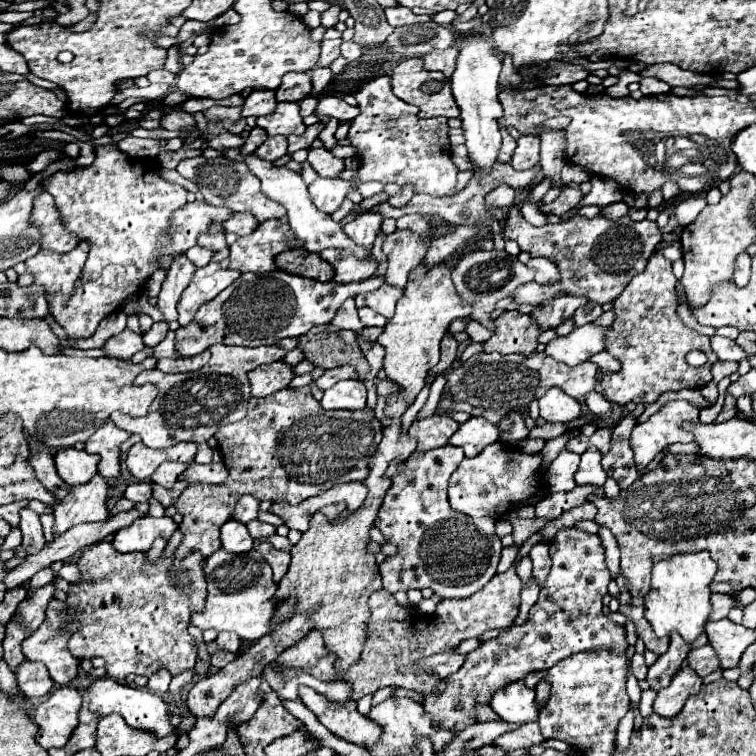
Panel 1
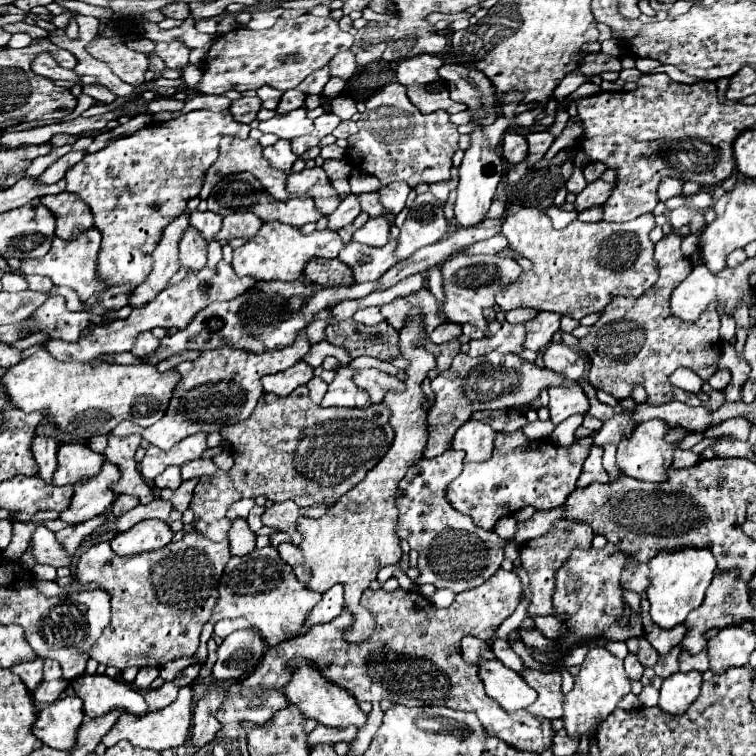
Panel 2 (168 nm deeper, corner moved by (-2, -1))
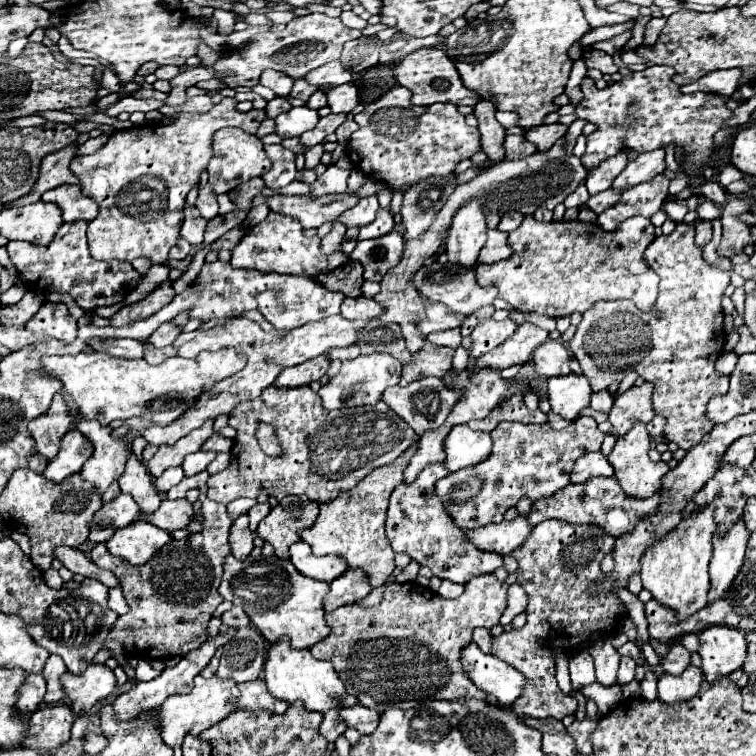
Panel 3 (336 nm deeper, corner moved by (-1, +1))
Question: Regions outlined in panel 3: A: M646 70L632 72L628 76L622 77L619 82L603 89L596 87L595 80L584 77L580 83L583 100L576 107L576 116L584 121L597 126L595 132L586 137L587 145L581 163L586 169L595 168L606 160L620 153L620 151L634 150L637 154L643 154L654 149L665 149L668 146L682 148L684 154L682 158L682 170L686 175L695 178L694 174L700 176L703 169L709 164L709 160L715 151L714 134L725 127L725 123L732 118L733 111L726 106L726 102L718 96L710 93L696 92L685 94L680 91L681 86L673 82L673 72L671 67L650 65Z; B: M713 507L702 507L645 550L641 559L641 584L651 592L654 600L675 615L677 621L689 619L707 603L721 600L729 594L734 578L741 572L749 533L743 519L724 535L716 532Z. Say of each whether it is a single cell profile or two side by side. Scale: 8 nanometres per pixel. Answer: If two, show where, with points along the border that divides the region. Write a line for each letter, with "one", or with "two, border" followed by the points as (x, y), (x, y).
A: one
B: two, border (716, 532), (713, 535), (712, 554), (708, 562), (709, 587), (706, 594), (707, 602)

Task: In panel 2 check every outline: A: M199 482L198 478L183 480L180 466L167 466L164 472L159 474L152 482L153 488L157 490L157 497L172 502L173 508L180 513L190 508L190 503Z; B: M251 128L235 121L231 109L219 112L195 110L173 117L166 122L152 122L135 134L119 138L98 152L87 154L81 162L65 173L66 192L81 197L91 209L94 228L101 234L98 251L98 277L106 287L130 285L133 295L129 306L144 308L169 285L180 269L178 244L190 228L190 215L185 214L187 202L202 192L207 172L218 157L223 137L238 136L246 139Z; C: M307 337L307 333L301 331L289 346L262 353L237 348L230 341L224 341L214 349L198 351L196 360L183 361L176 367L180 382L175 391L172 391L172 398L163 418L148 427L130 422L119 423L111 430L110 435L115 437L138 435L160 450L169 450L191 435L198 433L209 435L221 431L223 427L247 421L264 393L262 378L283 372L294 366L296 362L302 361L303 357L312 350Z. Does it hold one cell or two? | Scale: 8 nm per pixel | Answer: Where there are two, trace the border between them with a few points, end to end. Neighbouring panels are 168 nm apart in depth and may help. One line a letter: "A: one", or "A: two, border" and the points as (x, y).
A: two, border (184, 481), (174, 489), (165, 487), (157, 490)
B: two, border (183, 213), (178, 214), (163, 229), (158, 244), (151, 253), (150, 271), (133, 289)
C: one

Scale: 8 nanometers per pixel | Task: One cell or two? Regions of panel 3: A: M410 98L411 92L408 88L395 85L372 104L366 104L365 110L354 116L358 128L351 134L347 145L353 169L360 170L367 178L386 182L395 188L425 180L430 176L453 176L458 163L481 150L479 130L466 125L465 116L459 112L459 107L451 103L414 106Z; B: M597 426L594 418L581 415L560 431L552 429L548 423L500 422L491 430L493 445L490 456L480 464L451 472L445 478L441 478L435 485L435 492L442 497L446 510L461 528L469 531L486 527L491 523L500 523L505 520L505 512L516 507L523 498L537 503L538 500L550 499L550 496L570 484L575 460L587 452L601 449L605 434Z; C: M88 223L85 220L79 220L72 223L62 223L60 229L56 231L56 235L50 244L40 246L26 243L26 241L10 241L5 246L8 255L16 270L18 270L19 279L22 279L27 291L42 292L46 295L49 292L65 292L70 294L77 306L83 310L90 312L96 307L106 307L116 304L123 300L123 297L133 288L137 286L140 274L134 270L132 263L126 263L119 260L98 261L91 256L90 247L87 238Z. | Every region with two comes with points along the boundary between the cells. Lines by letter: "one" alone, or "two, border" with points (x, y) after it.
A: one
B: one
C: one

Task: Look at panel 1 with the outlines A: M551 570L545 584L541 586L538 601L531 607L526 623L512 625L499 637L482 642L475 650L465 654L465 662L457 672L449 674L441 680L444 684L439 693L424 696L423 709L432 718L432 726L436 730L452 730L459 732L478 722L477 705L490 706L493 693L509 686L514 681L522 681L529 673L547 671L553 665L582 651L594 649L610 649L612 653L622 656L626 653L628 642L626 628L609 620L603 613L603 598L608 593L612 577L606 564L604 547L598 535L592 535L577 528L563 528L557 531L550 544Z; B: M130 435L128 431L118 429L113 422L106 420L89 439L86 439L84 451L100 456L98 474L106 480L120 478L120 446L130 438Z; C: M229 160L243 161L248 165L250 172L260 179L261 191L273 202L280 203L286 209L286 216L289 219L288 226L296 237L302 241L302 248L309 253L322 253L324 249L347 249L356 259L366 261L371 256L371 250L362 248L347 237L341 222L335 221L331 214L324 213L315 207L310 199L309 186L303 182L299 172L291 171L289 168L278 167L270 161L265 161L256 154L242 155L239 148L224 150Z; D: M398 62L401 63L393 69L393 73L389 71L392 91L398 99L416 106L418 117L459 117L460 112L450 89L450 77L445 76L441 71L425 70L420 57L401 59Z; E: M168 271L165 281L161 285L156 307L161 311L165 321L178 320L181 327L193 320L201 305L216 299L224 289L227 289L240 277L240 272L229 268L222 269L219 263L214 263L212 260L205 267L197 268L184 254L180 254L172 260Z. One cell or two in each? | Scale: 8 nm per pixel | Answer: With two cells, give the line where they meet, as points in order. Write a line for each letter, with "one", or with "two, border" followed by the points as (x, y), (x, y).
A: one
B: one
C: one
D: one
E: two, border (198, 268), (180, 293), (175, 305), (178, 319)

